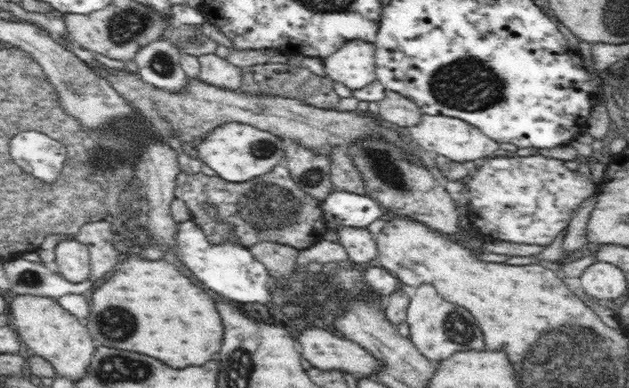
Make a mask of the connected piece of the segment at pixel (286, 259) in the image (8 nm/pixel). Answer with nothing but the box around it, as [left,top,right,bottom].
[249,242,299,279]

